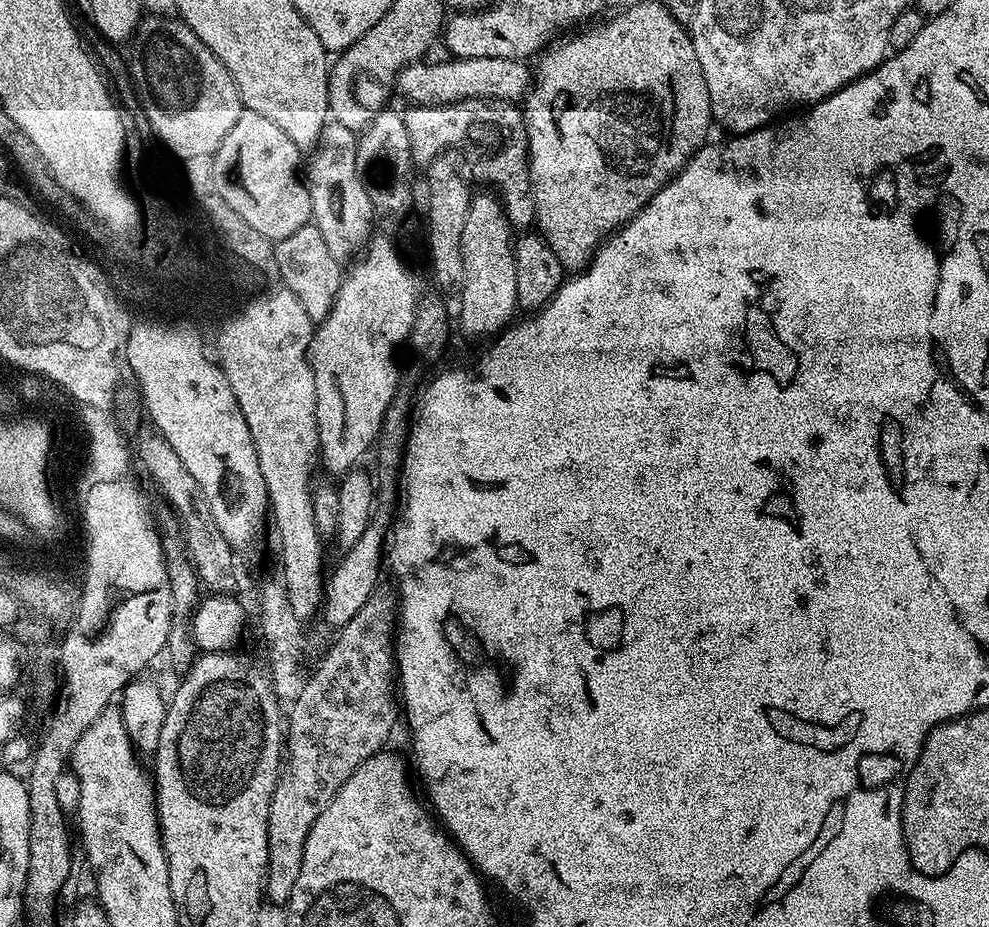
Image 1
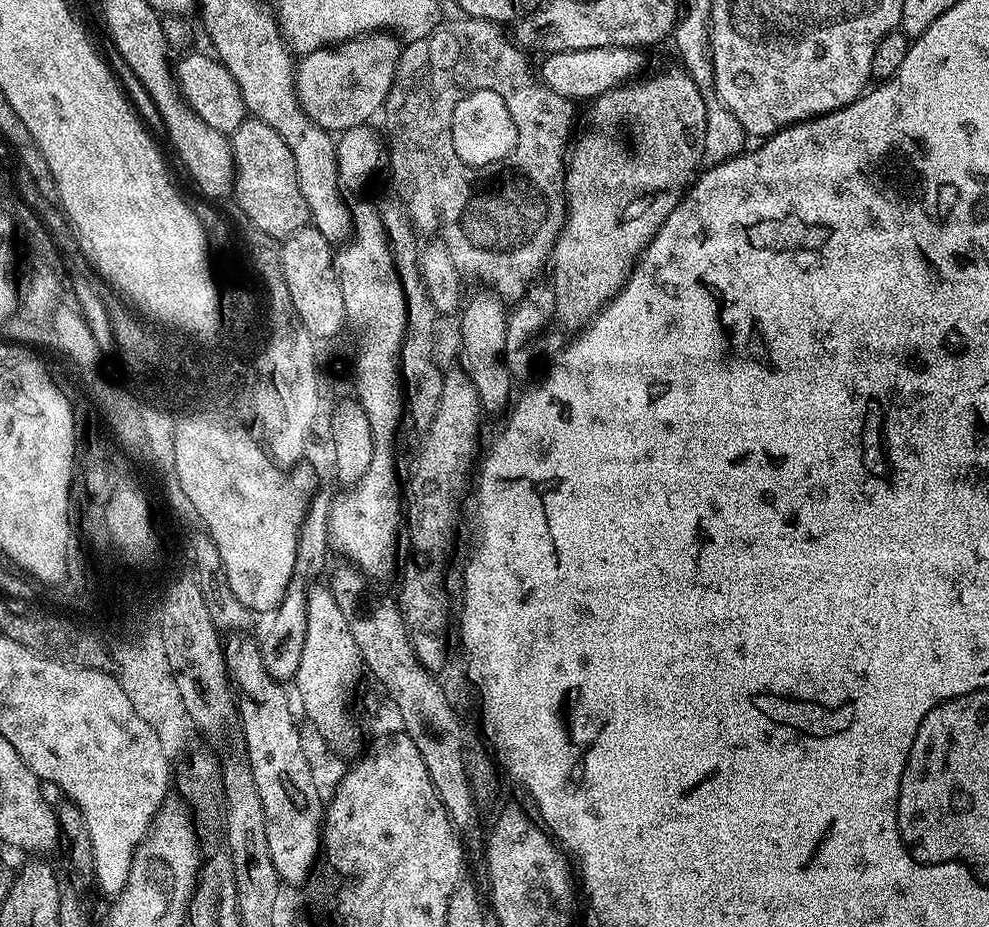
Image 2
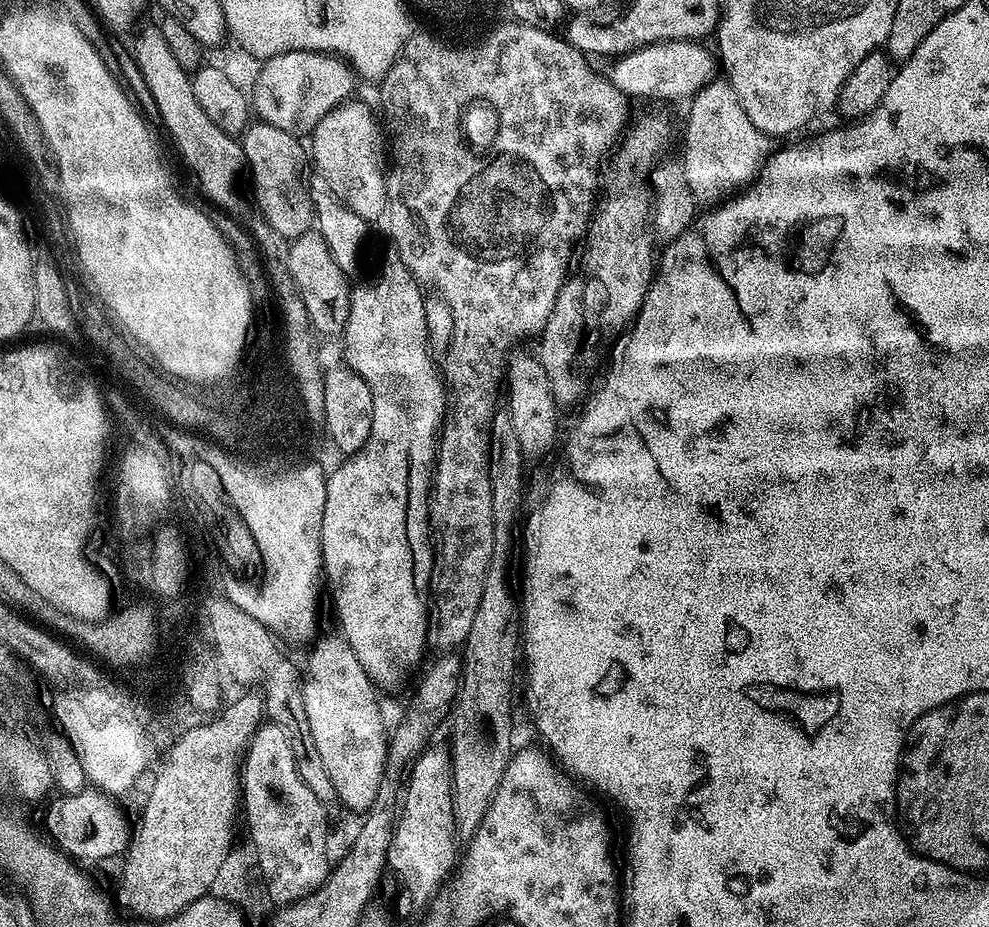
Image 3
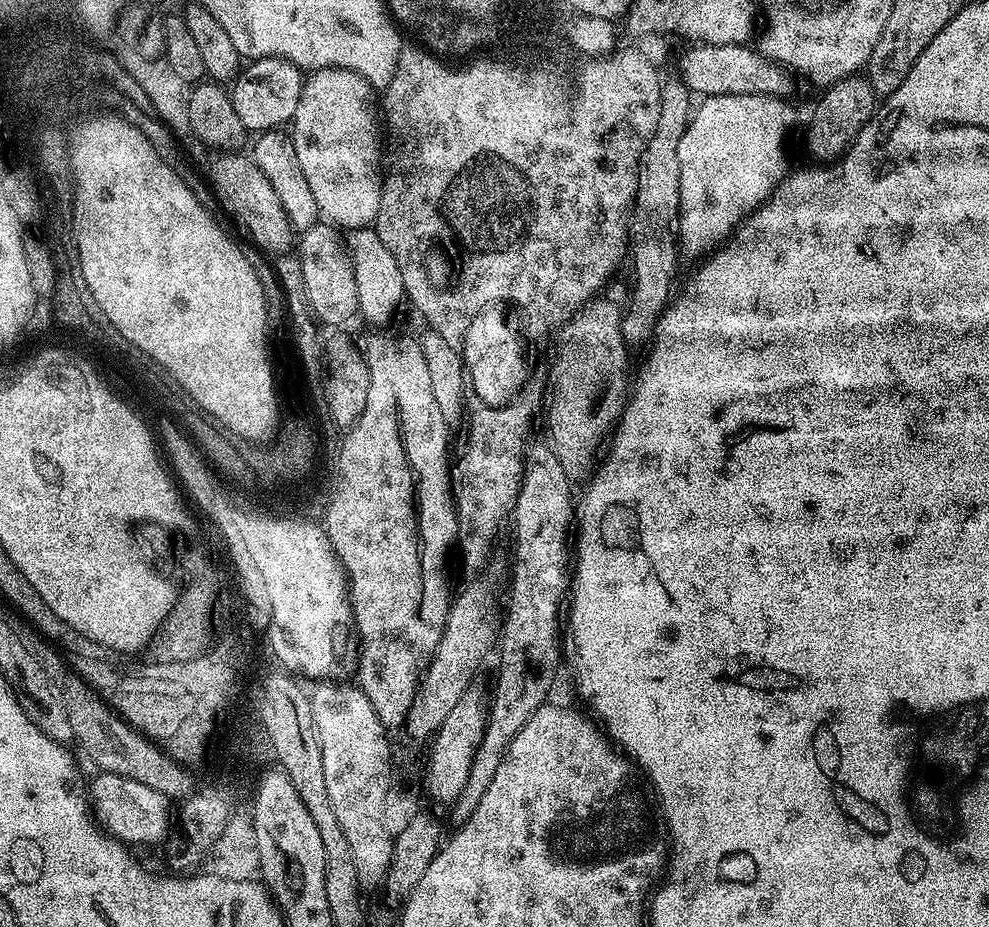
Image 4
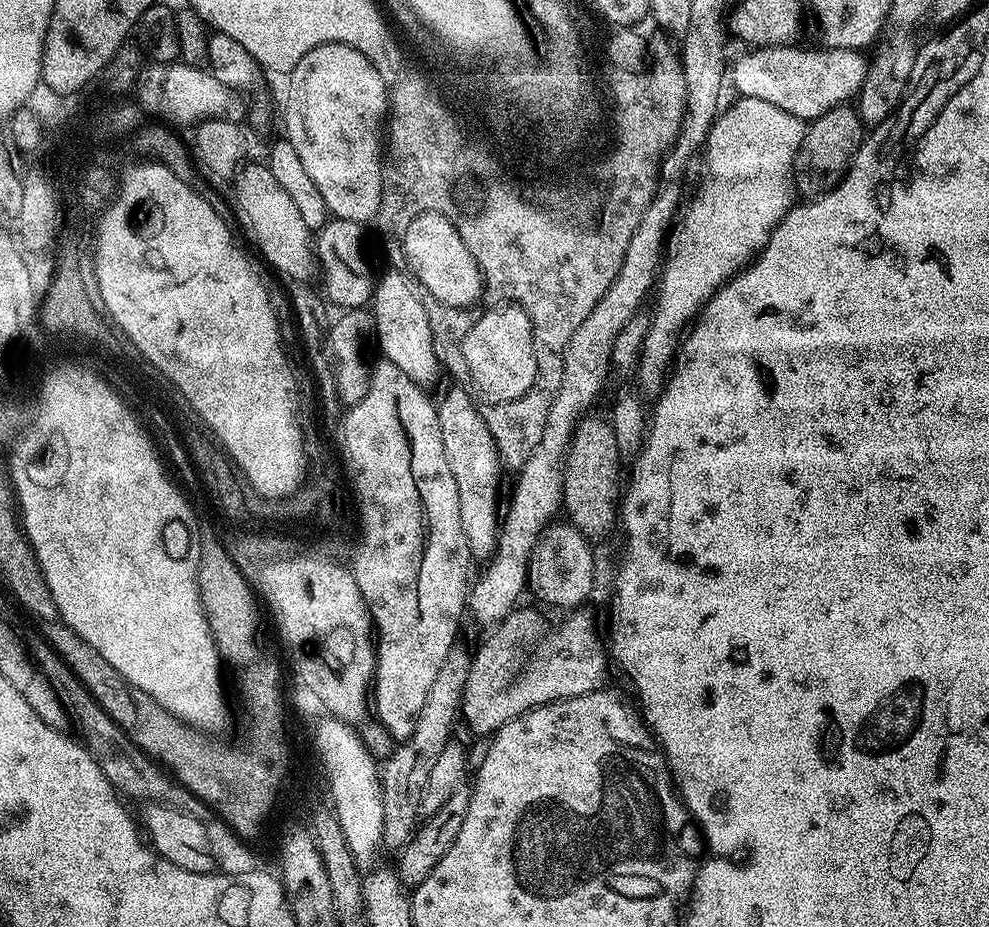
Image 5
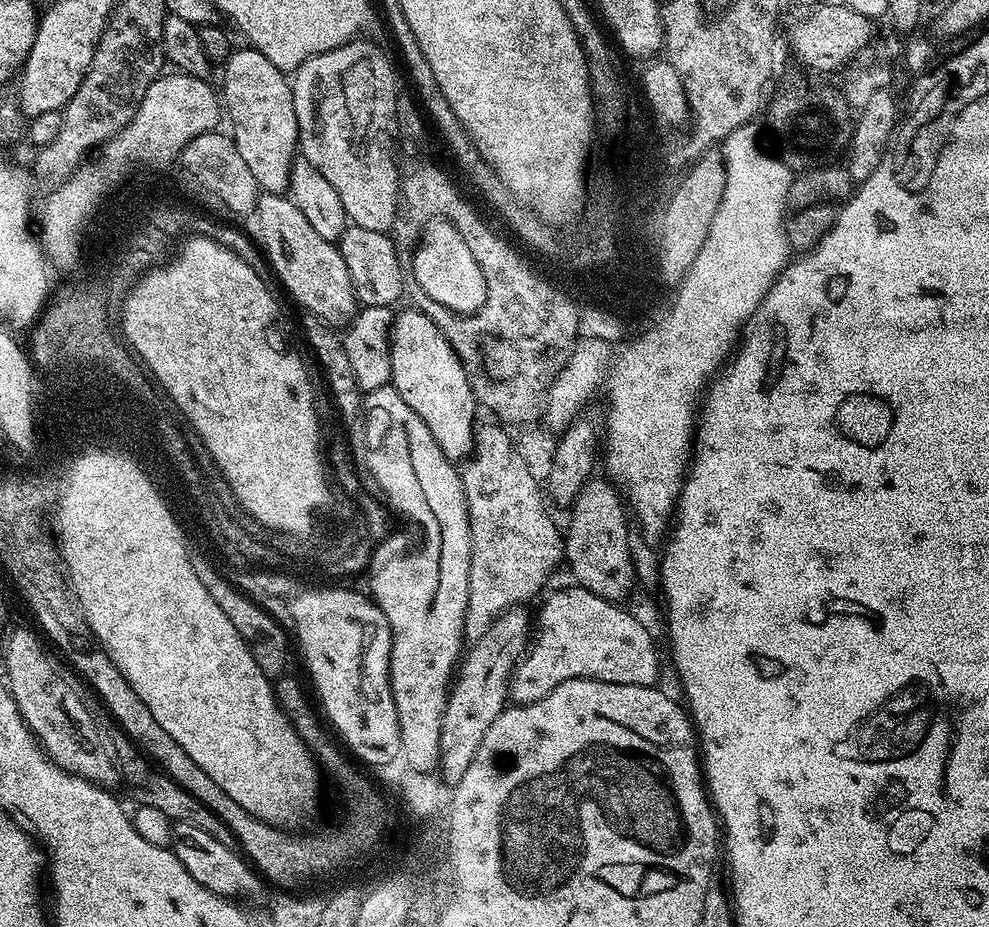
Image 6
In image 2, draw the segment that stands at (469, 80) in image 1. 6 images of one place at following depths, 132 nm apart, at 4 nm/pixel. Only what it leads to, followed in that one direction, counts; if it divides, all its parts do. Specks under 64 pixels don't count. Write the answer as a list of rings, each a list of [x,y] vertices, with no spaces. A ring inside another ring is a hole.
[[[614,46],[549,52],[541,59],[544,61],[541,62],[540,68],[538,64],[538,79],[547,88],[554,90],[554,94],[564,96],[570,101],[591,102],[612,88],[637,79],[645,71],[642,53],[643,51],[635,48],[615,48]]]

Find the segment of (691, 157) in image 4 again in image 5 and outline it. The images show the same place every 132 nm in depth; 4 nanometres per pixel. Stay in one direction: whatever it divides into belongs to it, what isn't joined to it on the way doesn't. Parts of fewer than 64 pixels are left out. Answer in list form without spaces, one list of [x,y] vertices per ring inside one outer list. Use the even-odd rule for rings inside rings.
[[[740,96],[727,108],[728,105],[717,115],[708,135],[706,151],[703,153],[704,181],[701,182],[696,197],[689,202],[684,221],[681,224],[679,221],[671,229],[666,240],[666,259],[662,264],[662,275],[655,293],[656,313],[651,313],[638,361],[641,382],[652,388],[659,389],[665,383],[685,329],[701,315],[704,305],[723,284],[728,283],[732,277],[741,275],[752,263],[764,248],[772,231],[794,204],[792,160],[800,149],[806,131],[805,121],[753,96]]]

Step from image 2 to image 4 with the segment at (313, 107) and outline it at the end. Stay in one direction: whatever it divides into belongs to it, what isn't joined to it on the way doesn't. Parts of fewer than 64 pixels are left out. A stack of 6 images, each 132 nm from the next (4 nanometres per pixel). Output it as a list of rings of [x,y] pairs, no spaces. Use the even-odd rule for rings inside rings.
[[[264,56],[261,60],[251,61],[230,84],[234,114],[242,118],[242,126],[249,133],[259,134],[279,129],[287,125],[296,113],[304,81],[301,69],[289,60],[280,60],[277,56]]]

